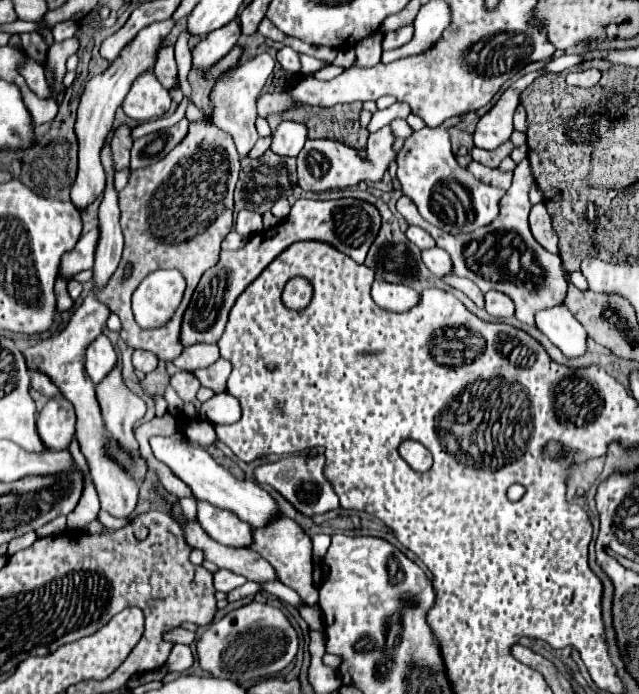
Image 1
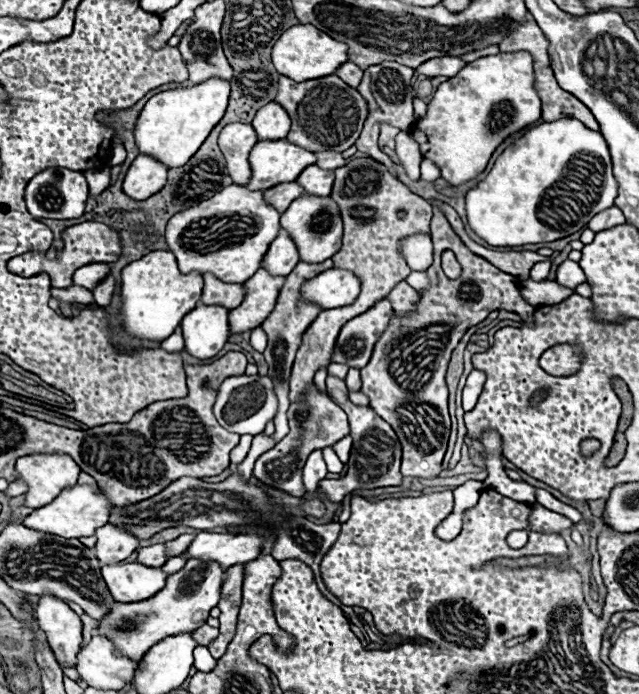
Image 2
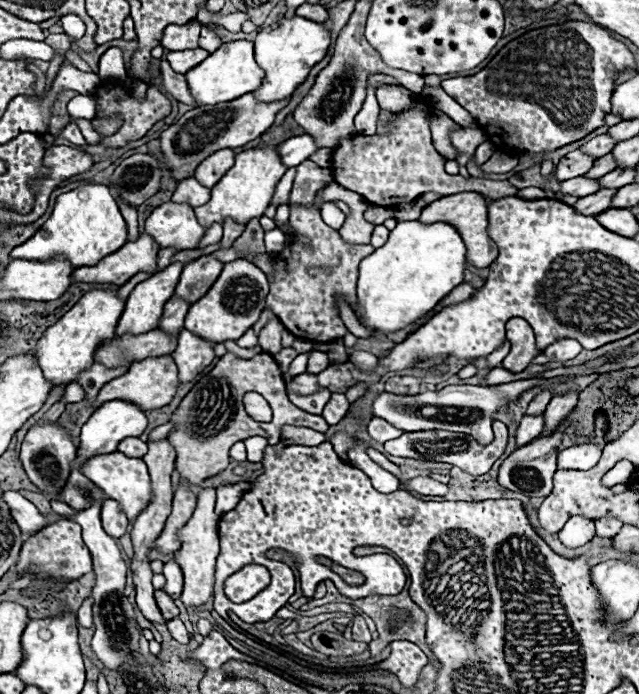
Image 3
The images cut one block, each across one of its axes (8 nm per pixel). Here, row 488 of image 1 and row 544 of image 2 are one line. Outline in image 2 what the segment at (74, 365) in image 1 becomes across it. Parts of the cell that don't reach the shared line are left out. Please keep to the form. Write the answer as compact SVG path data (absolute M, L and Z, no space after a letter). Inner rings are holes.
M102 526L96 530L96 556L102 564L114 564L126 560L138 548L138 540L120 526Z

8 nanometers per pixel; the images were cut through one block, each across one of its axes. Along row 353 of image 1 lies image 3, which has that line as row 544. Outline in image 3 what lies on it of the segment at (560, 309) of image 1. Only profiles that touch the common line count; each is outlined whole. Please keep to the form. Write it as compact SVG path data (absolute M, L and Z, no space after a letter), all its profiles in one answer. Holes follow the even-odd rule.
M574 516L570 518L564 528L558 532L558 538L560 542L566 546L566 548L578 548L578 546L584 546L588 544L592 538L594 538L594 522L590 522L588 518L582 518L582 516Z

